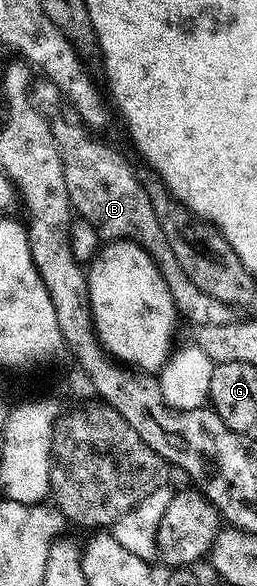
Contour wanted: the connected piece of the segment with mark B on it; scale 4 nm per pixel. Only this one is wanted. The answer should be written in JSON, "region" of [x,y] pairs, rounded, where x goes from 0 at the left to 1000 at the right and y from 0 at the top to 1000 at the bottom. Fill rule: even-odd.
{"region":[[[307,205],[280,208],[202,208],[202,224],[218,234],[218,251],[249,275],[257,294],[257,328],[280,343],[284,360],[307,370],[350,375],[389,398],[393,408],[420,413],[529,413],[615,451],[646,485],[661,491],[661,505],[677,505],[689,538],[704,544],[735,543],[751,558],[864,553],[891,541],[891,524],[864,512],[786,498],[770,485],[724,471],[708,451],[677,437],[654,415],[646,396],[599,365],[599,348],[576,333],[564,312],[529,299],[529,290],[447,256],[397,242],[331,210]]]}

